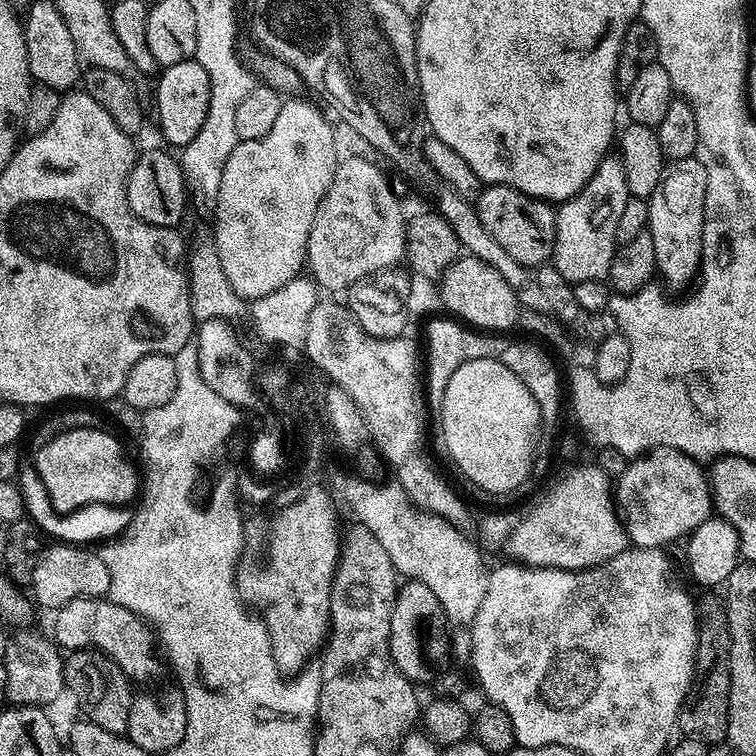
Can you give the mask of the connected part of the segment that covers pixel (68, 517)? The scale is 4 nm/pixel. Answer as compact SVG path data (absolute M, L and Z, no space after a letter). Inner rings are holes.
M21 465L16 482L22 490L27 517L45 535L50 534L54 536L52 537L53 539L61 543L72 543L80 546L83 544L94 544L96 540L112 540L119 537L128 528L129 522L131 522L133 511L123 505L91 504L65 514L56 511L49 500L49 495L46 494L45 484L37 474L35 465Z

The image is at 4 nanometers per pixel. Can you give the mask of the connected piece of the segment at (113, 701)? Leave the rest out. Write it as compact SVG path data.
M73 651L64 661L64 687L67 695L72 695L77 706L84 711L81 712L83 719L94 722L94 726L102 726L102 730L110 730L110 734L125 735L134 699L133 685L123 670L113 664L103 652Z

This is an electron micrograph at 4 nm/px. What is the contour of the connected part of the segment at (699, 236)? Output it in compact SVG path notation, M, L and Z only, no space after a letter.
M687 156L665 163L662 178L654 194L647 197L647 202L646 230L654 238L654 258L659 279L664 279L672 288L687 289L697 279L702 258L706 206L706 170L702 162L698 162L695 156Z

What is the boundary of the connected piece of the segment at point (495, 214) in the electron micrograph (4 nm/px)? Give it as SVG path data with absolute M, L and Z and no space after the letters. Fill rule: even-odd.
M505 184L481 187L480 197L474 201L480 224L494 238L514 262L529 270L539 269L549 263L552 241L556 230L556 208L547 200L536 200Z

